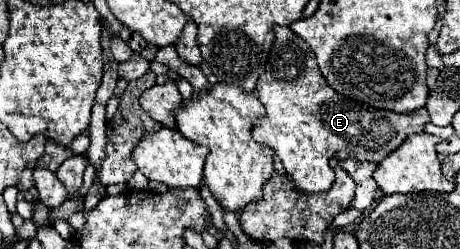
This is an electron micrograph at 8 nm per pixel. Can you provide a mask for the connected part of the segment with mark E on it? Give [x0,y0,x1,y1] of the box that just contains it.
[253,27,429,193]

